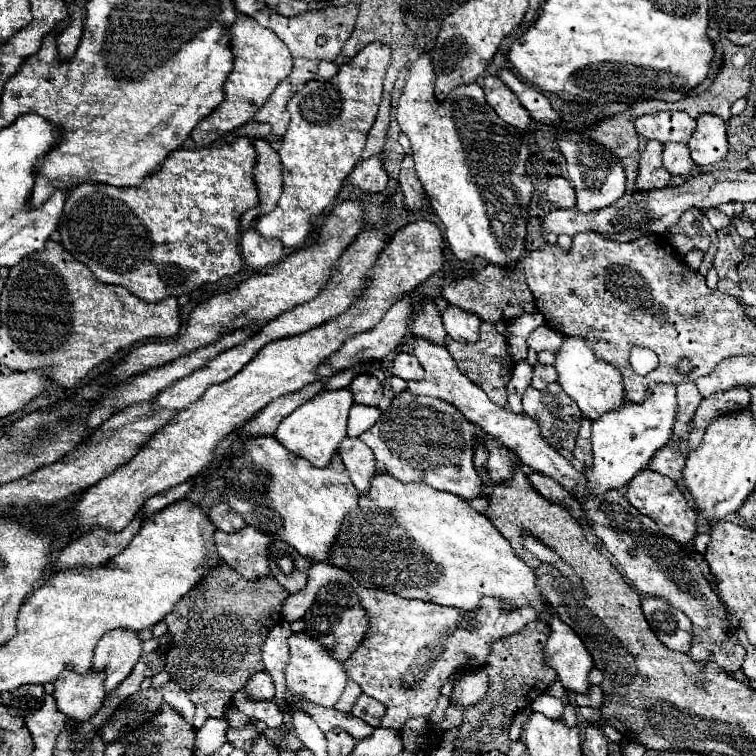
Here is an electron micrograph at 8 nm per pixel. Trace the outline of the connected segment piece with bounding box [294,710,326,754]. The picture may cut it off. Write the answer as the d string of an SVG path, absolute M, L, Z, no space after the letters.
M298 710L298 712L294 714L294 730L296 730L298 738L302 740L302 744L304 744L306 748L310 748L314 754L318 754L318 752L324 748L326 740L324 740L322 730L320 730L302 710Z

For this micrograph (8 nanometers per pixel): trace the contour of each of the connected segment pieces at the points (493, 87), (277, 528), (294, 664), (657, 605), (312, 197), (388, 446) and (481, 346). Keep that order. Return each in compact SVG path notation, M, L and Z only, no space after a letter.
M496 76L484 78L484 94L488 104L494 108L494 112L508 124L512 124L518 130L526 130L530 124L530 114L524 110L524 106L518 102L514 92L504 86L504 82Z
M274 436L252 438L246 444L246 452L234 458L230 472L226 472L226 482L228 482L228 490L226 490L228 504L238 514L242 514L248 526L254 526L264 536L290 544L300 552L300 556L316 562L326 562L330 558L332 546L336 542L336 536L340 532L346 514L354 506L358 506L358 490L350 482L350 474L342 464L316 468L310 462L302 460L300 456L292 454L290 450L284 450L284 446L280 446L280 442L274 440Z
M292 634L288 638L290 644L290 664L286 668L286 684L288 690L304 700L310 700L320 706L334 706L346 686L346 674L344 666L330 658L330 654L312 638L306 634Z
M646 598L642 602L644 616L654 630L656 638L670 650L688 652L692 646L692 624L676 608L672 608L662 598Z
M372 42L360 54L356 54L348 64L342 64L338 74L332 80L312 80L300 92L294 94L288 102L288 112L292 116L286 134L280 144L280 160L284 164L284 192L278 206L264 216L258 216L256 230L264 238L272 238L282 242L286 248L302 248L308 244L310 236L316 232L316 224L320 216L336 204L336 196L342 190L344 178L352 172L352 168L360 162L368 130L372 128L378 112L378 102L382 98L382 82L386 70L392 62L392 50L382 42Z
M410 392L396 394L392 404L382 412L380 420L360 434L360 440L370 446L376 460L376 470L390 474L400 482L422 482L440 490L448 490L464 500L480 496L482 480L472 466L472 440L474 436L482 438L488 446L488 472L492 480L512 478L512 466L518 458L506 448L500 446L494 438L482 434L480 428L472 426L460 410L450 406L444 400L416 396Z
M482 322L480 338L474 344L460 344L460 342L450 340L448 352L452 354L456 366L462 370L462 374L466 374L476 386L480 386L496 406L506 406L506 384L514 370L514 360L508 354L506 336L500 334L494 324Z

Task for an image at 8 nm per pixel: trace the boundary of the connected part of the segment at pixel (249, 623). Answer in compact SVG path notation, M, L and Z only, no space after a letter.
M220 564L200 580L200 586L190 590L190 594L176 604L176 610L172 610L168 618L164 618L168 632L172 634L172 646L164 652L164 670L176 684L180 684L182 690L188 692L196 706L206 708L208 716L222 718L232 696L246 684L248 676L264 670L262 644L270 628L280 624L280 606L284 598L288 598L288 592L276 582L274 576L246 580L240 578L240 574L236 574L228 564Z

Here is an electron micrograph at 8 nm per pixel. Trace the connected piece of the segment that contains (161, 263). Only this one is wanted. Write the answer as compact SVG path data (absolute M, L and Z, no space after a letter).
M244 136L236 140L236 146L196 150L180 148L166 158L160 172L148 176L142 186L136 188L116 188L104 182L82 184L66 198L58 228L62 244L74 258L78 258L78 262L90 266L98 282L126 286L144 302L190 294L222 276L234 276L242 268L242 256L238 254L240 216L260 204L252 176L256 158L252 140Z

